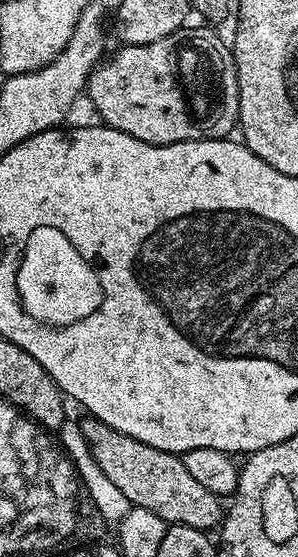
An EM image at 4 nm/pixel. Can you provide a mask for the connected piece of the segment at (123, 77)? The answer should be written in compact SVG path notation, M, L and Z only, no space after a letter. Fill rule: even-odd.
M182 28L176 33L146 45L125 45L113 58L102 60L93 70L87 86L87 97L93 100L102 122L143 143L174 145L184 141L225 139L238 128L239 79L232 48L212 28Z

